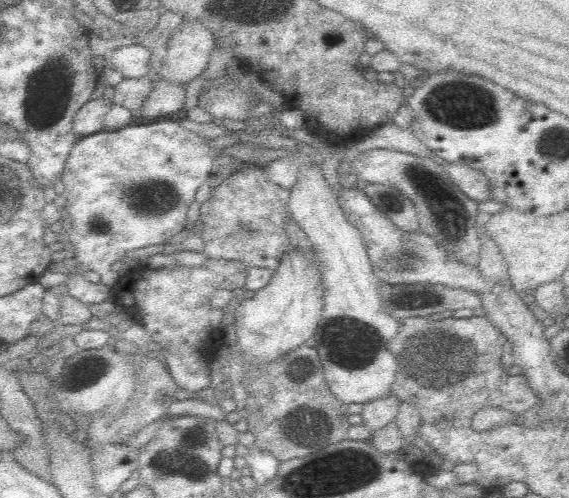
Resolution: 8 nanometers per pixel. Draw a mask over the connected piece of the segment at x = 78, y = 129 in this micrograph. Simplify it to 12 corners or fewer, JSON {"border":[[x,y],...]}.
{"border":[[109,98],[89,100],[72,122],[79,138],[102,131]]}

